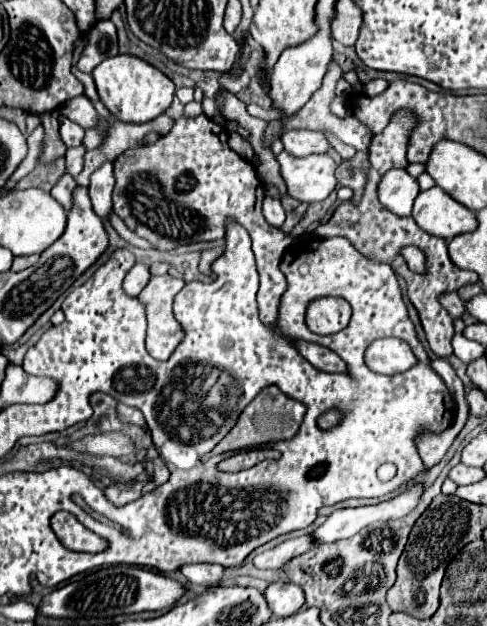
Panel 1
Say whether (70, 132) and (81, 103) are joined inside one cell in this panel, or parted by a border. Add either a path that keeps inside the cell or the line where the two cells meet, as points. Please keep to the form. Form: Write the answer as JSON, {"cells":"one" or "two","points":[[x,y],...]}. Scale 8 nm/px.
{"cells":"two","points":[[60,116],[68,117],[69,119],[71,119],[71,121],[78,123],[79,125],[81,125],[81,127],[84,127],[86,130]]}

